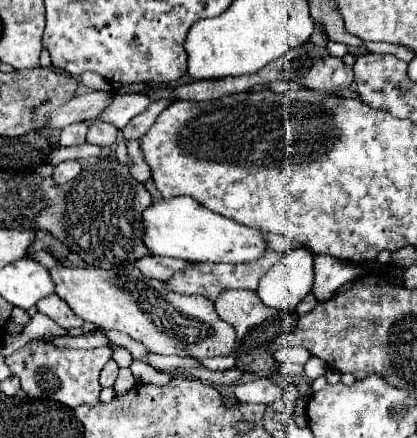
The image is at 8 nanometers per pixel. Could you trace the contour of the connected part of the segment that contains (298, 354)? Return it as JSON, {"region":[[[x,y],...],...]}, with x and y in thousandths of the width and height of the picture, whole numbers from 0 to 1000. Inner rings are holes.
{"region":[[[676,795],[662,804],[662,817],[671,826],[715,826],[715,831],[734,831],[734,822],[743,817],[743,804],[734,795]]]}

